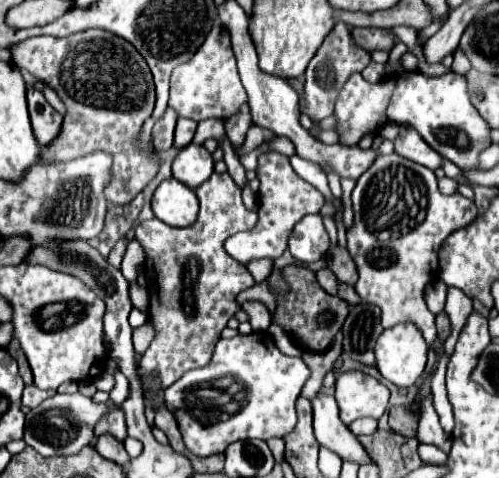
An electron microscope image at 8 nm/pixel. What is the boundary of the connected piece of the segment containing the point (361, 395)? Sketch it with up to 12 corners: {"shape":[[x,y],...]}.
{"shape":[[360,371],[336,379],[336,401],[346,425],[380,419],[390,391]]}

